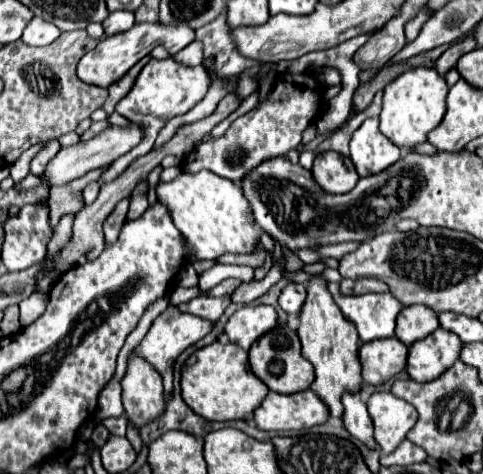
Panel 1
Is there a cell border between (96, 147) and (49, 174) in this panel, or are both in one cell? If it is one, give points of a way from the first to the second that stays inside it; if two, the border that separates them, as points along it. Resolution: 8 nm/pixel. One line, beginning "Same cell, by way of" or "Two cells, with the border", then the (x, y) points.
Same cell, by way of (72, 158)

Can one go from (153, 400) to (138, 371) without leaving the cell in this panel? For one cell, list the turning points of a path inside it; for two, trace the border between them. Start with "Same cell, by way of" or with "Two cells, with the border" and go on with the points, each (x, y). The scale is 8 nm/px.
Same cell, by way of (144, 396)

